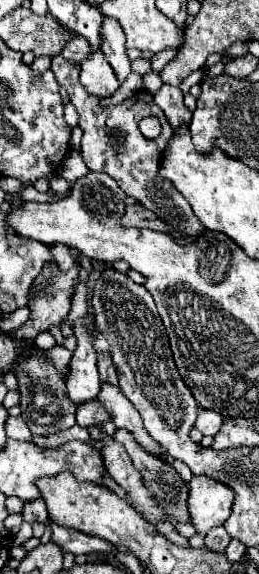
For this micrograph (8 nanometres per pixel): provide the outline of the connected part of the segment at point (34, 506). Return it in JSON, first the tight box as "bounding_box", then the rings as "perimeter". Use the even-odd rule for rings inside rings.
{"bounding_box":[23,498,49,524],"perimeter":[[[35,498],[35,500],[27,500],[23,504],[23,520],[33,524],[33,522],[47,522],[49,514],[47,514],[47,508],[45,508],[45,502],[43,498]]]}

